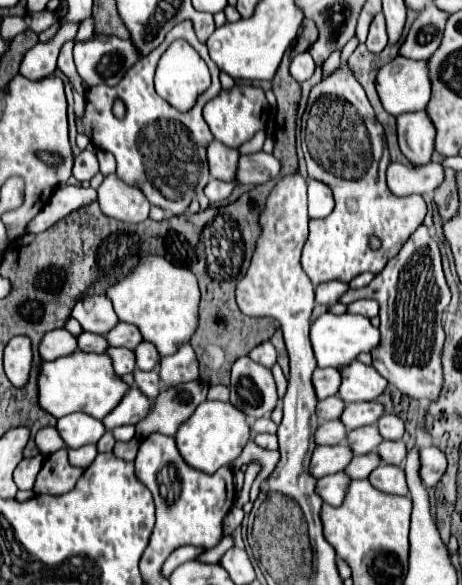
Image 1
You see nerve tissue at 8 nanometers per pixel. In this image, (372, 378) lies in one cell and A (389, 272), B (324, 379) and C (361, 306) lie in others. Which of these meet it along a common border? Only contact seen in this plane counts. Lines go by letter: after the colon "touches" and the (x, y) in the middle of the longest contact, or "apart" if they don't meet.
A: touches (381, 375)
B: touches (340, 382)
C: apart

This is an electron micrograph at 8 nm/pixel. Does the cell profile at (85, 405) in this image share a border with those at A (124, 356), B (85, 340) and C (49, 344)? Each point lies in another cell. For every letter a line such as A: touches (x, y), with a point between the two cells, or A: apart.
A: touches (113, 365)
B: touches (92, 352)
C: touches (61, 356)

